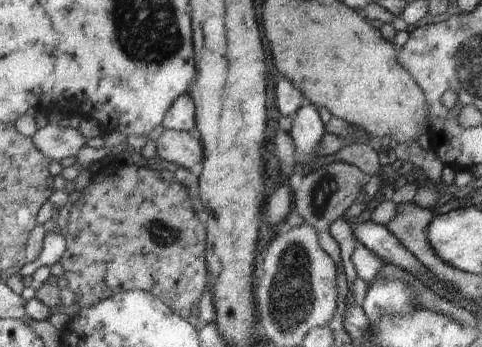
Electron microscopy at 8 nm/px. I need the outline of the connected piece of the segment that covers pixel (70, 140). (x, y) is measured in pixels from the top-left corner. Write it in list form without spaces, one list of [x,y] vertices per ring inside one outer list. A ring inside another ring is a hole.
[[[66,122],[46,124],[34,136],[36,146],[54,160],[64,160],[68,156],[78,156],[89,144],[88,138],[79,129],[69,127]]]

